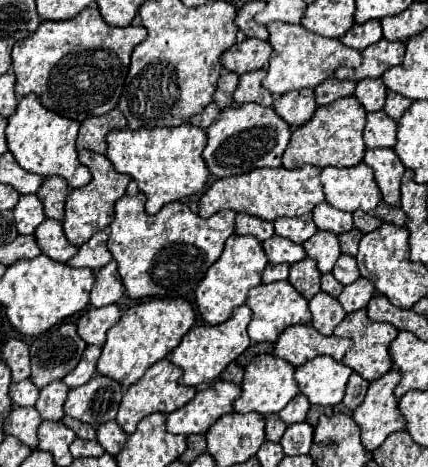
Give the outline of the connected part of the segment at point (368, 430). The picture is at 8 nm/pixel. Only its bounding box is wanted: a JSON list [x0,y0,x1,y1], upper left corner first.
[353,370,405,450]

